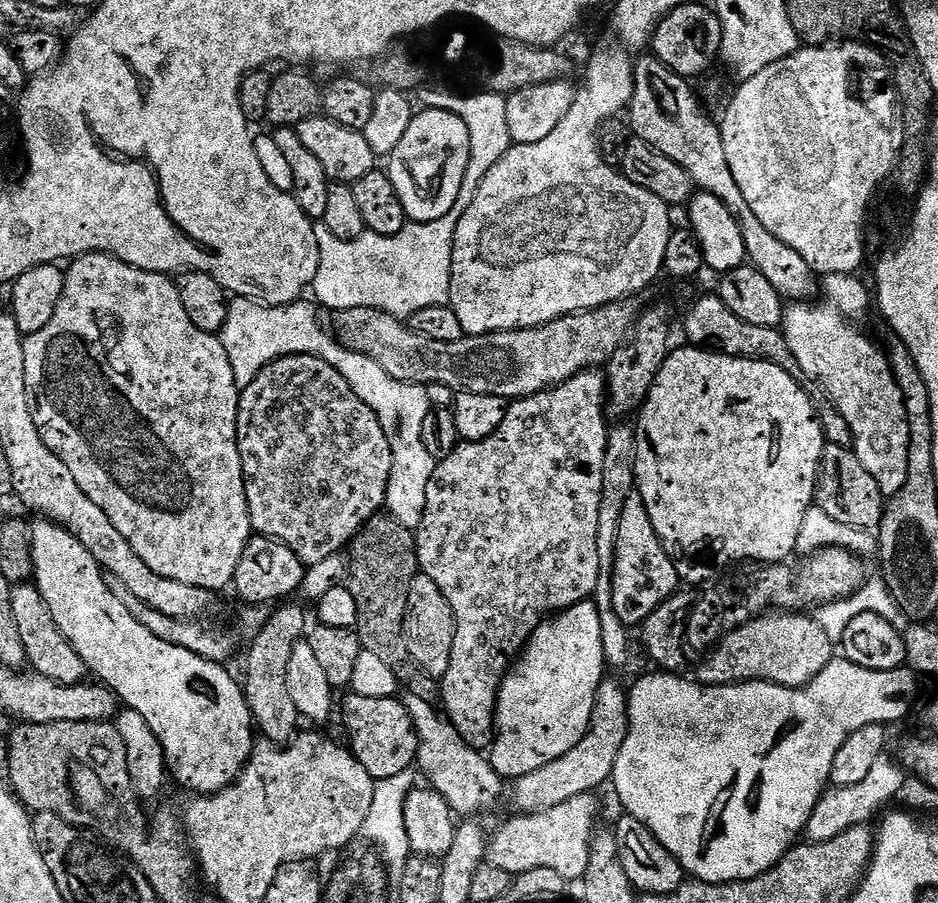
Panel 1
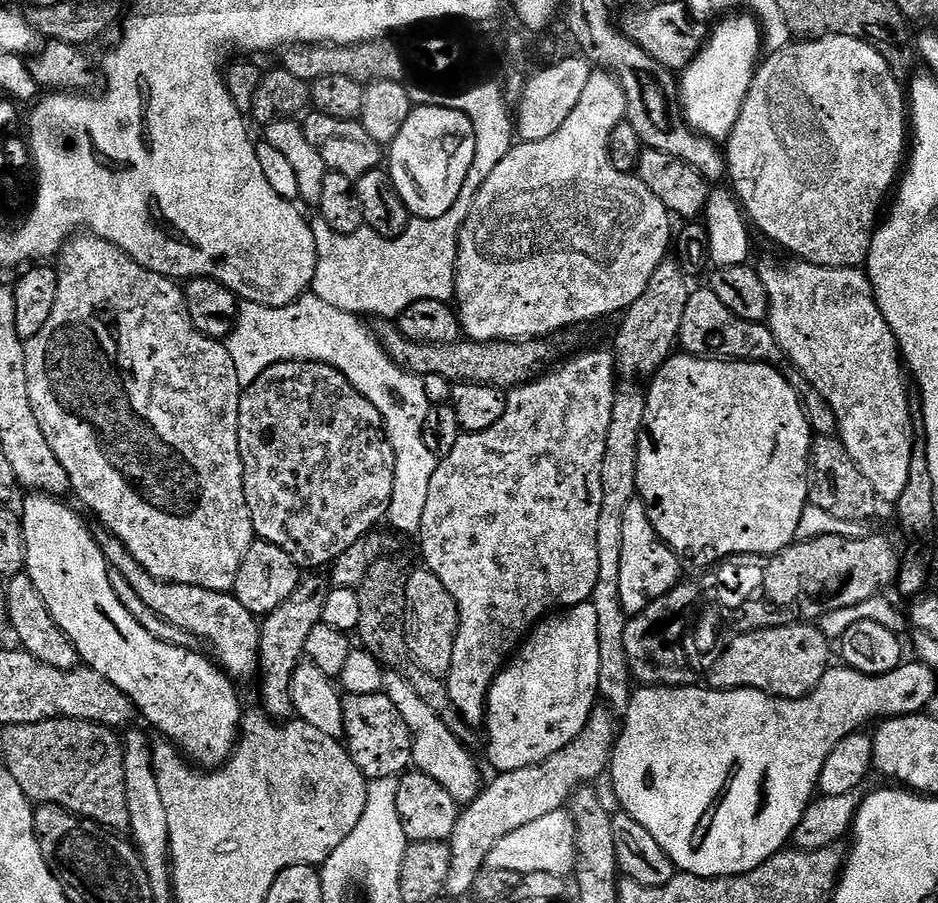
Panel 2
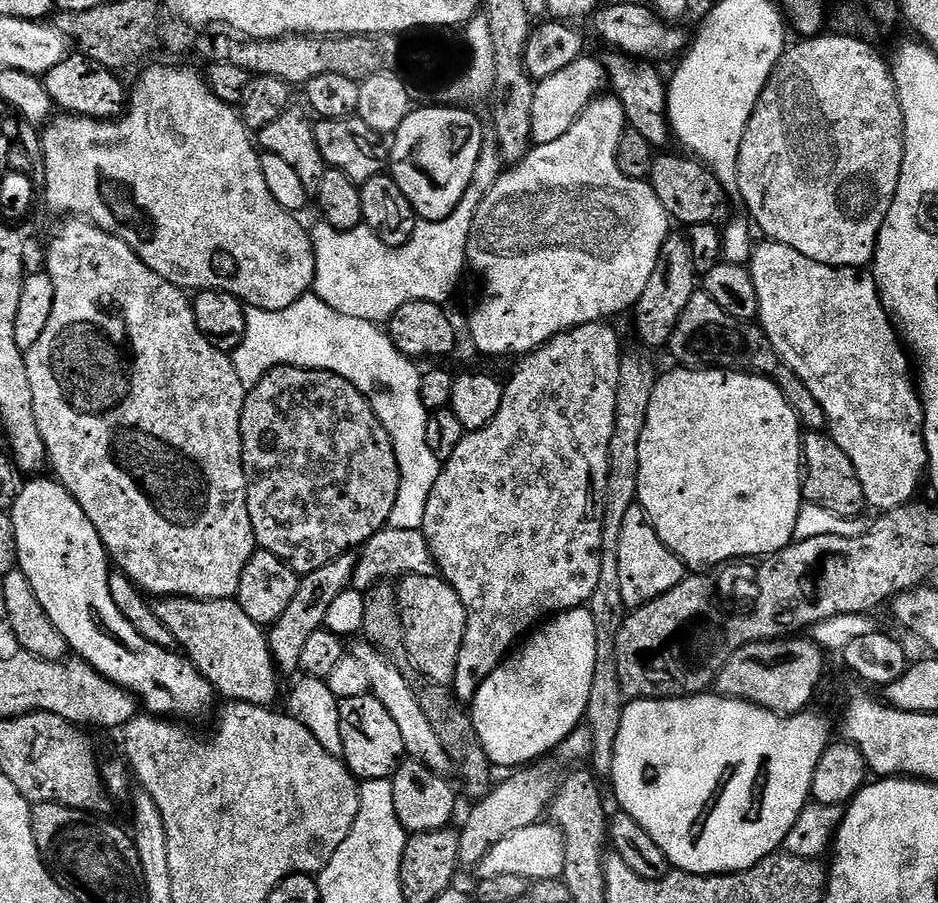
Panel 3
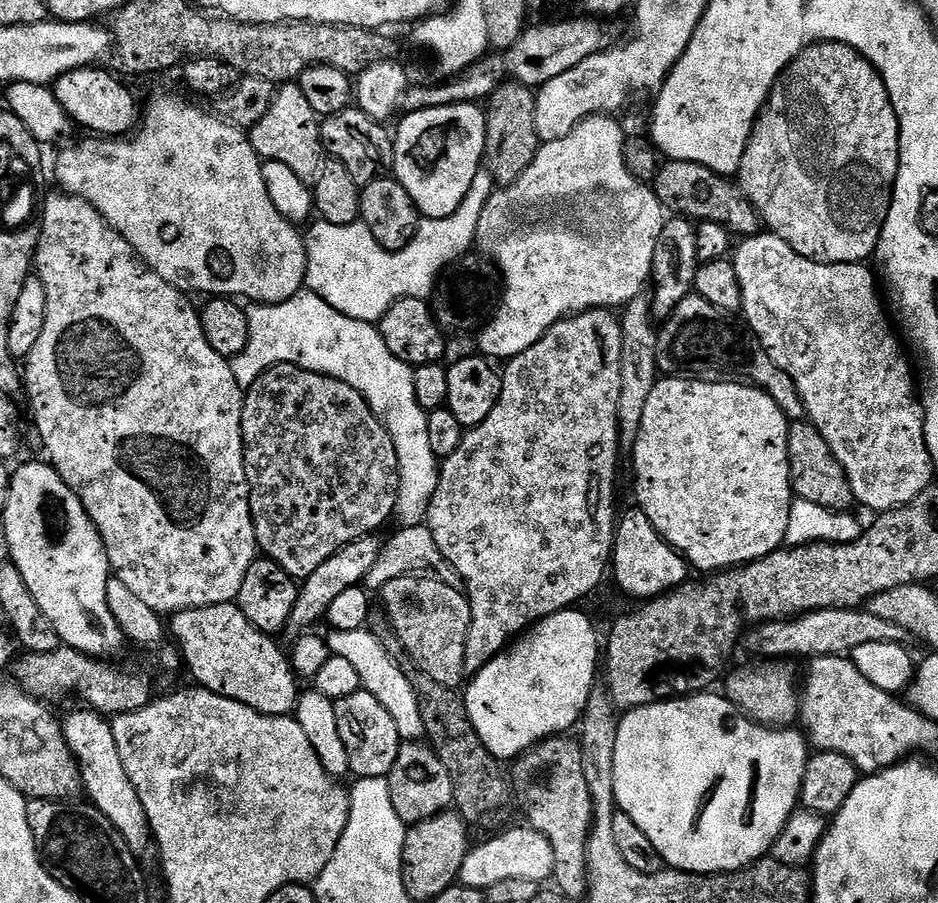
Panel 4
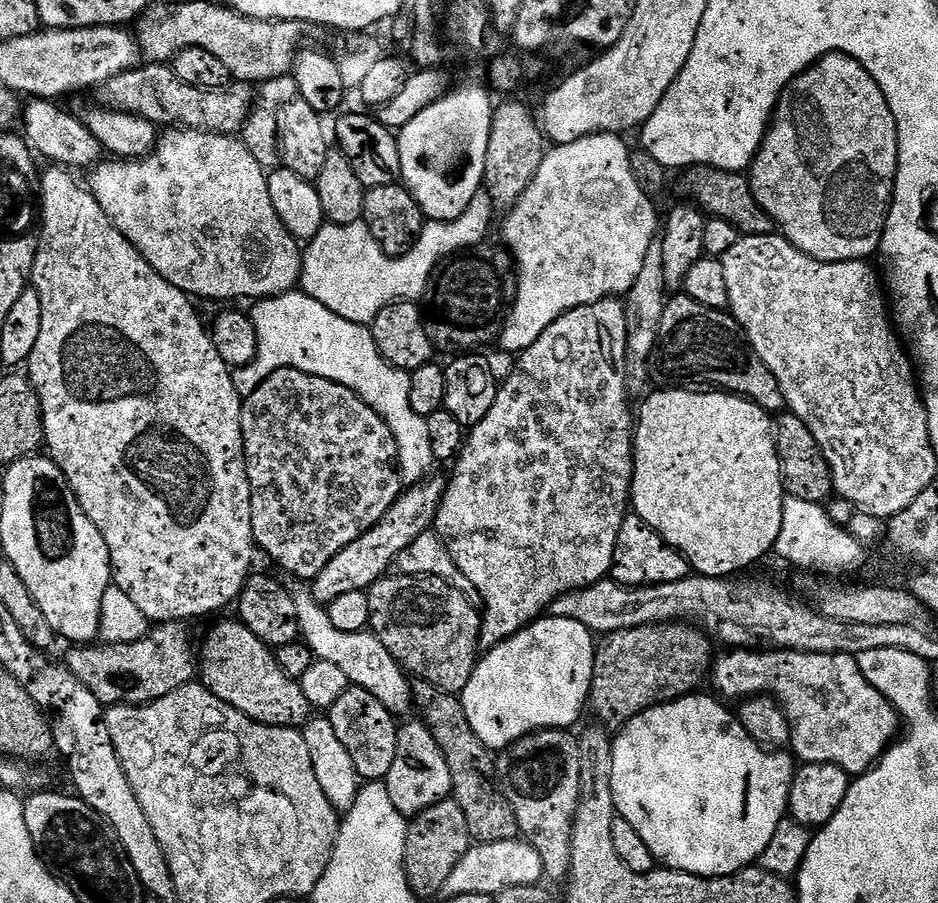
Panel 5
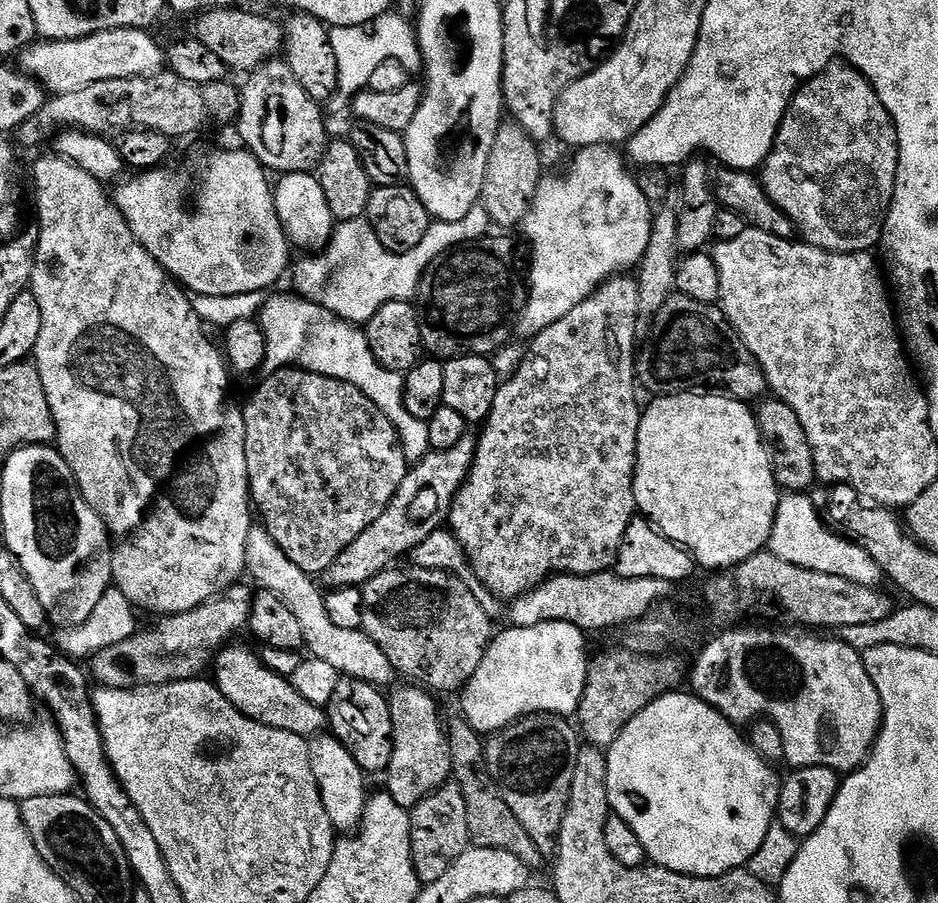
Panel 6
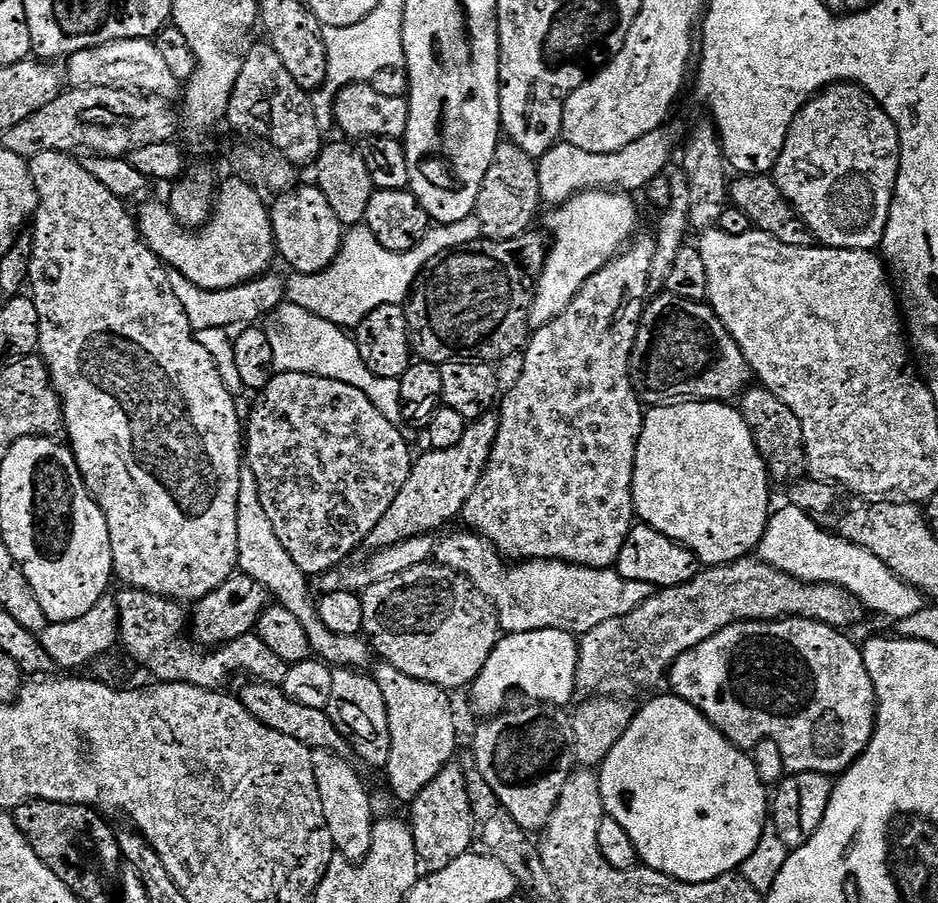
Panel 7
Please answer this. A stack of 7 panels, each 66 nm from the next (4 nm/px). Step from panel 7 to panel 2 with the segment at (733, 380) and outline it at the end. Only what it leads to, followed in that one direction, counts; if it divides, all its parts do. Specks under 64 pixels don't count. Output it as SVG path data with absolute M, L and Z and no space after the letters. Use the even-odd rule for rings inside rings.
M704 286L697 292L696 289L689 291L686 314L682 314L678 344L689 356L709 356L717 360L753 360L755 364L772 365L788 379L790 386L794 386L794 390L800 395L800 400L804 404L804 413L813 433L816 436L837 435L834 410L830 410L826 398L822 398L822 394L814 390L814 386L809 380L804 379L798 366L794 366L788 355L778 346L772 329L767 323L738 318L738 314L722 306L722 301L718 299L718 294L714 294L712 287Z

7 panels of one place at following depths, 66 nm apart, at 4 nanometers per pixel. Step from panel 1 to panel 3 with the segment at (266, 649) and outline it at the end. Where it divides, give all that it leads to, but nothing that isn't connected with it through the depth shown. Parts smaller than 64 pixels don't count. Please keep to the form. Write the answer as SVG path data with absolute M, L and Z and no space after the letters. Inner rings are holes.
M345 554L326 562L326 566L318 566L318 570L305 573L298 586L298 591L294 594L293 601L286 606L282 617L278 618L266 632L268 645L272 660L276 663L276 671L285 677L295 677L300 672L302 662L302 649L314 633L324 625L326 610L330 610L330 605L334 603L334 598L342 594L352 582L352 575L356 569L356 556Z

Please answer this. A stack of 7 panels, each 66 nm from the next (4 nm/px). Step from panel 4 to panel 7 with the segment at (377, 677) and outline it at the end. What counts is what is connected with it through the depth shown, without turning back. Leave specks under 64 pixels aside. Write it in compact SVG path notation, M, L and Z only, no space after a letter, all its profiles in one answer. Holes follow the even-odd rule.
M246 466L241 467L238 486L238 558L239 571L262 582L262 586L266 586L266 590L274 597L275 603L290 610L290 614L294 614L294 618L302 622L302 630L306 630L306 638L310 638L313 657L323 660L333 669L364 670L369 667L368 663L373 663L374 653L363 635L334 634L334 630L326 630L326 626L322 626L322 618L316 609L317 601L314 596L312 600L313 589L310 587L309 577L301 568L294 566L294 558L290 558L290 554L286 554L286 546L278 542L278 534L274 534L274 526L270 526L270 518L262 506L258 482Z

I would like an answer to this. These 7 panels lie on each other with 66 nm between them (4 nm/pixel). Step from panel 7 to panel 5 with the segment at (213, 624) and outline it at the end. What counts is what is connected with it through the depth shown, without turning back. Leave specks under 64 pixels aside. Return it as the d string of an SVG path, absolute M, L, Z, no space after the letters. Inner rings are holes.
M182 620L157 623L138 642L89 642L72 646L62 660L100 704L148 704L151 700L166 698L166 694L197 679L198 644L192 641L192 632L188 628L191 627Z

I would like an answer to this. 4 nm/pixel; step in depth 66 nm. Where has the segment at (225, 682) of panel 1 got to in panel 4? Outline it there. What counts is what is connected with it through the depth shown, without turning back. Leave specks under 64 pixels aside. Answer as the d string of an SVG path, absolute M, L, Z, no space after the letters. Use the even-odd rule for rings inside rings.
M43 463L24 464L12 473L10 503L2 514L2 522L6 526L6 542L10 542L11 563L22 570L22 578L26 578L30 594L34 594L34 602L38 602L42 614L50 618L50 626L58 630L61 645L85 652L87 656L115 657L112 655L120 647L125 647L126 641L106 602L110 569L104 543L74 490L70 490L70 486L62 482L51 463Z

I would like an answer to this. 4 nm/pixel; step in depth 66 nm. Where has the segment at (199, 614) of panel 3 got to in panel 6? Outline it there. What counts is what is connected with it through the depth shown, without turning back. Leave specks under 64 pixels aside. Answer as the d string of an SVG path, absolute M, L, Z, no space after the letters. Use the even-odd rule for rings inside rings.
M232 642L216 653L214 661L214 683L216 689L246 718L274 730L286 730L305 738L319 736L329 727L328 714L324 708L315 708L298 690L294 690L291 679L270 670L259 655L256 656L240 642Z

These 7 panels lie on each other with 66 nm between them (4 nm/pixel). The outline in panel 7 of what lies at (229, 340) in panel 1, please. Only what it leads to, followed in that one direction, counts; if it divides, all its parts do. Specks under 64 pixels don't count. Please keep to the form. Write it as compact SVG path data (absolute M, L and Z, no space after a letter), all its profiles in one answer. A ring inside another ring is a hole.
M284 302L274 312L272 328L267 329L270 346L274 350L274 369L276 372L301 372L311 376L330 378L338 382L346 382L346 386L354 386L354 390L362 390L390 422L403 425L402 406L400 405L400 381L390 378L378 378L366 362L362 362L362 354L358 354L355 339L345 329L334 322L326 322L326 318L318 318L318 314L310 314L310 310L302 310L302 306Z

